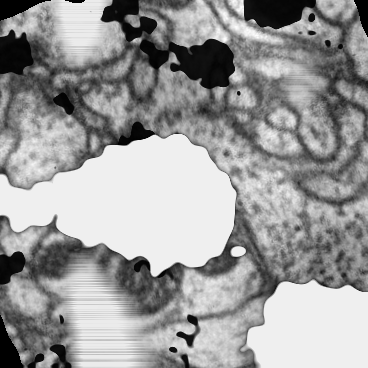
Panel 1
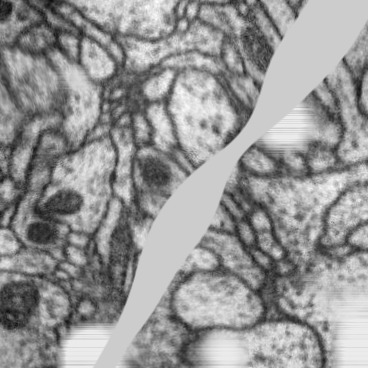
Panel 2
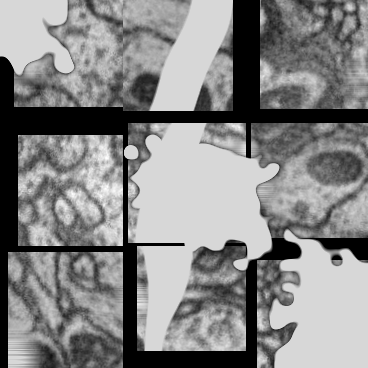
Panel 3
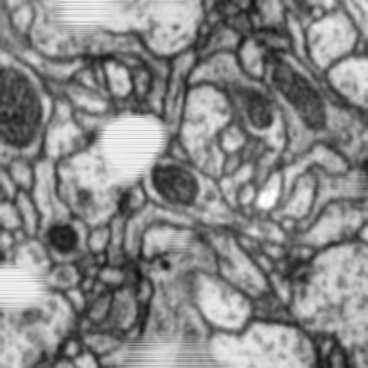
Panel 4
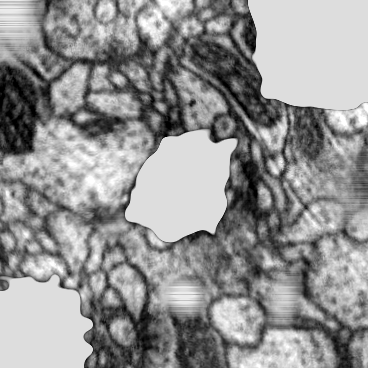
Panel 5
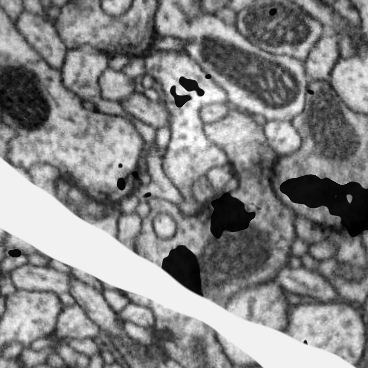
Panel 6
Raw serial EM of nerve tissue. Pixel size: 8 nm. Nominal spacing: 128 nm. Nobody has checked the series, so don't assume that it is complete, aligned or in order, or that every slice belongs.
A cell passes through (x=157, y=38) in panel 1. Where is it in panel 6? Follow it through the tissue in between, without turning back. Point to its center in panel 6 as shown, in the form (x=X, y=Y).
(x=339, y=152)

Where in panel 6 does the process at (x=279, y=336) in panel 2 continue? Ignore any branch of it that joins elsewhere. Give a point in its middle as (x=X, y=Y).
(x=326, y=338)

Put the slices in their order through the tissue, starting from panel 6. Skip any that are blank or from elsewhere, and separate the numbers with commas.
6, 5, 4, 2, 3, 1

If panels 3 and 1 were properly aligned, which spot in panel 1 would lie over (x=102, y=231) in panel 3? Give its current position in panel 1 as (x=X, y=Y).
(x=220, y=125)

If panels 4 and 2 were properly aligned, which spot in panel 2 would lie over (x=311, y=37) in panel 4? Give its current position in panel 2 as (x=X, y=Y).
(x=288, y=15)

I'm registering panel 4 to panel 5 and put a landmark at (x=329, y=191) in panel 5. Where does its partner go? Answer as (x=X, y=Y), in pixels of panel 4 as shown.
(x=337, y=190)

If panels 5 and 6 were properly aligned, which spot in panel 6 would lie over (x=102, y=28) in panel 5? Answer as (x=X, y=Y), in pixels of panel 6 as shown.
(x=111, y=22)

